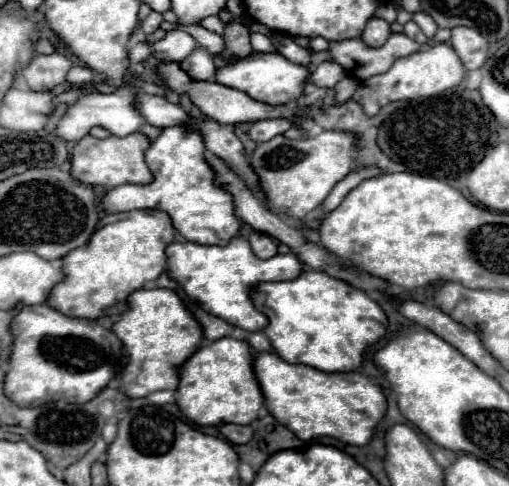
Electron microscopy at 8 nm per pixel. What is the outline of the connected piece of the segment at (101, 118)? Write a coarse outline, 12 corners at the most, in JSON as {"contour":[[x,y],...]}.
{"contour":[[135,88],[83,94],[55,134],[79,142],[93,126],[127,136],[143,126]]}

